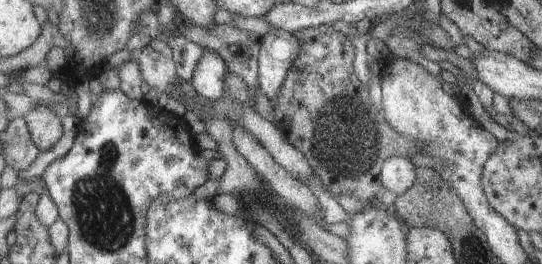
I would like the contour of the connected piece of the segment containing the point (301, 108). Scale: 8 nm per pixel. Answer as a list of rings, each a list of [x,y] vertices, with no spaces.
[[[323,23],[316,27],[296,30],[293,36],[298,40],[299,52],[278,92],[277,100],[271,106],[274,120],[284,140],[306,158],[313,174],[321,181],[332,199],[346,213],[358,211],[364,205],[377,200],[383,191],[379,174],[386,158],[421,153],[421,143],[397,134],[387,123],[382,112],[371,102],[367,88],[362,86],[353,68],[354,48],[348,37]]]

